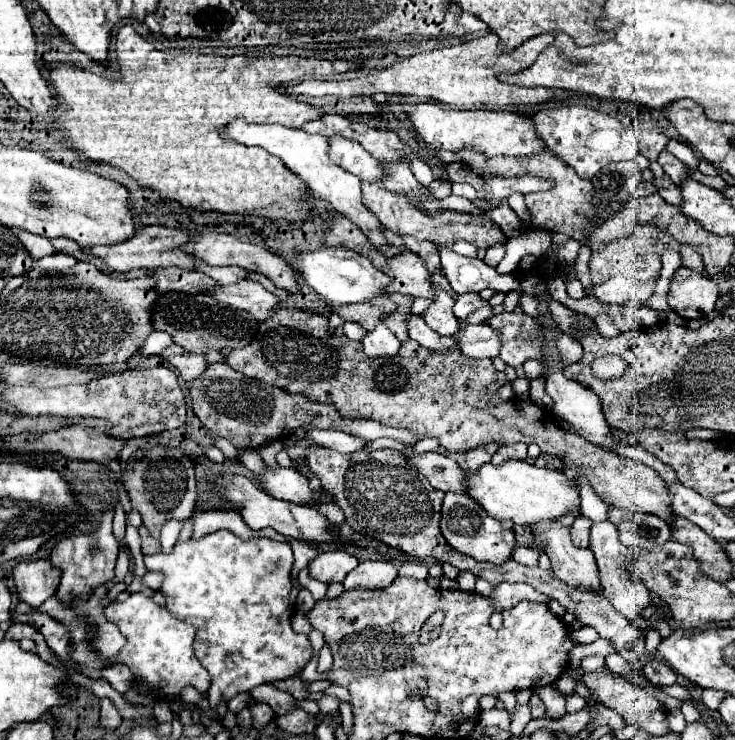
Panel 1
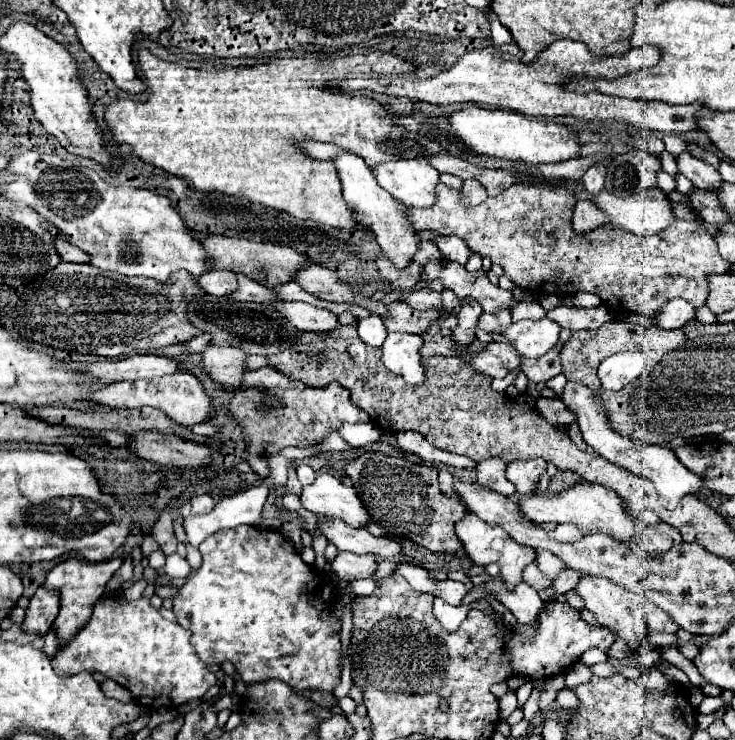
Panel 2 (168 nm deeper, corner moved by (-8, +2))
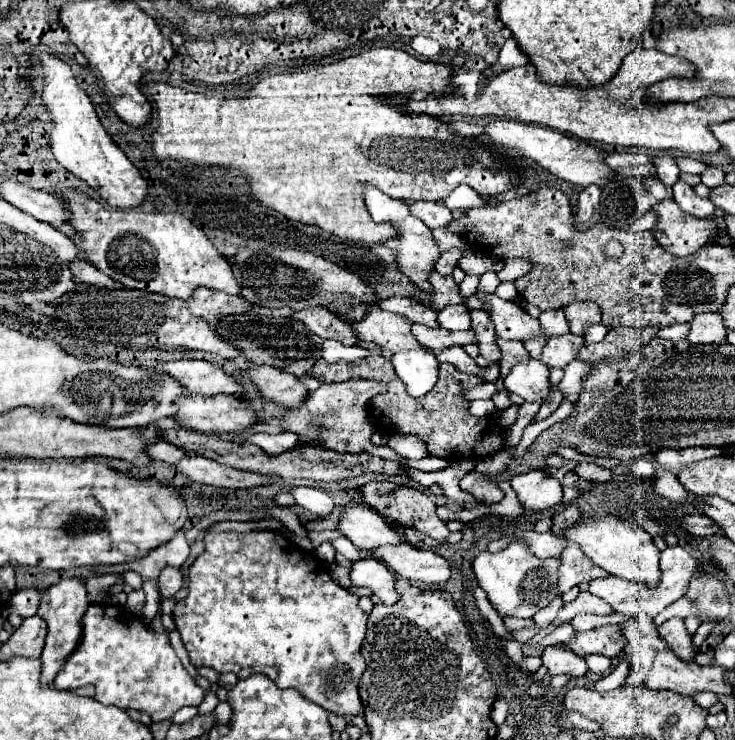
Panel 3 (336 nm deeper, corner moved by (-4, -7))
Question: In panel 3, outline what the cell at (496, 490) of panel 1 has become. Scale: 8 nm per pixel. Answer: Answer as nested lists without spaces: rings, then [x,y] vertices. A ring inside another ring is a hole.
[[[594,512],[592,516],[582,520],[574,528],[566,528],[564,536],[566,536],[566,540],[576,542],[582,548],[582,552],[594,564],[604,568],[608,574],[626,578],[626,580],[634,580],[638,584],[646,584],[652,590],[658,586],[658,582],[660,582],[660,564],[658,564],[660,550],[654,546],[652,536],[646,530],[642,530],[640,526],[636,526],[634,522],[622,520],[614,514]]]

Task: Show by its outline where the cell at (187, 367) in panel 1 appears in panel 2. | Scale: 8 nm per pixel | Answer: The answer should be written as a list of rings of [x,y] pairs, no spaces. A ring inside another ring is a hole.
[[[210,345],[206,347],[206,351],[200,353],[200,367],[206,375],[210,375],[214,383],[238,387],[242,381],[242,373],[246,371],[244,359],[246,355],[240,349]]]

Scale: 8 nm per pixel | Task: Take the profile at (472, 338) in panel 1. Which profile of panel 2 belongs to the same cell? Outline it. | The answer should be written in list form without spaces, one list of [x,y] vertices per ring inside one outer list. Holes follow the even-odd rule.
[[[550,319],[510,323],[502,337],[516,349],[520,357],[542,357],[558,341],[560,325]]]

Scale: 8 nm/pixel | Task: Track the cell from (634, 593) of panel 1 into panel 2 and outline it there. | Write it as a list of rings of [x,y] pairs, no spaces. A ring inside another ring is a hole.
[[[652,605],[650,613],[646,615],[646,623],[650,631],[664,631],[664,633],[676,633],[678,625],[672,621],[672,617],[668,617],[668,613],[664,613],[660,607]]]

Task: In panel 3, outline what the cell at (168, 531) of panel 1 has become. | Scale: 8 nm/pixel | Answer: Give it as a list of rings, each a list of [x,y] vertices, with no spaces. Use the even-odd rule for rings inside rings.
[[[90,604],[82,622],[82,638],[56,674],[58,690],[92,684],[100,704],[140,710],[150,714],[154,722],[172,718],[182,706],[200,706],[206,692],[186,672],[164,632],[148,630],[140,618],[124,618],[118,608],[100,604]]]

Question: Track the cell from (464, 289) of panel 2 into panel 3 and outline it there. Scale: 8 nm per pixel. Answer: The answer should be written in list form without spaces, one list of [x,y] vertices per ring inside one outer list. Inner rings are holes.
[[[480,294],[490,304],[490,318],[496,326],[496,334],[504,340],[532,340],[538,336],[546,336],[540,328],[540,322],[534,320],[524,308],[516,302],[508,302],[498,298],[496,294]]]

